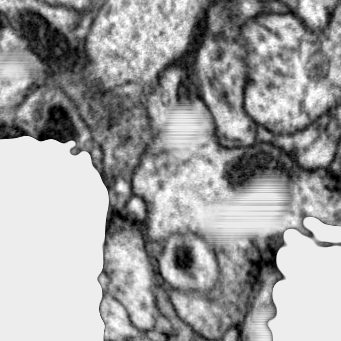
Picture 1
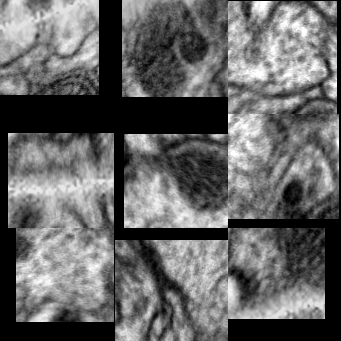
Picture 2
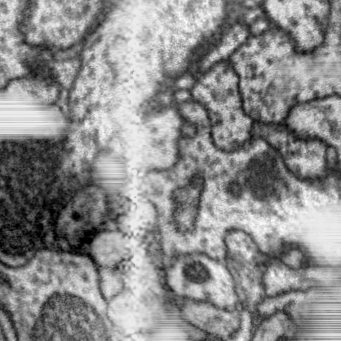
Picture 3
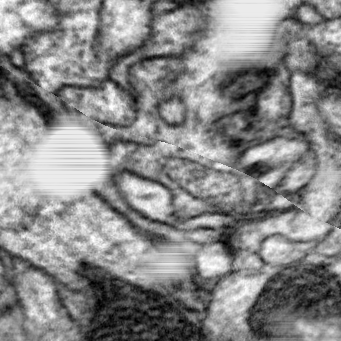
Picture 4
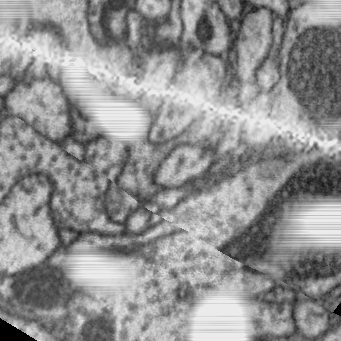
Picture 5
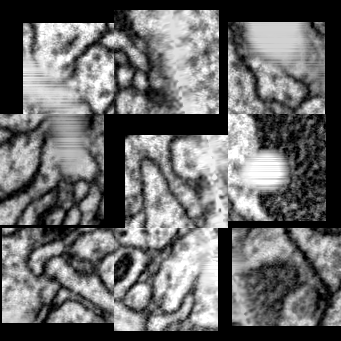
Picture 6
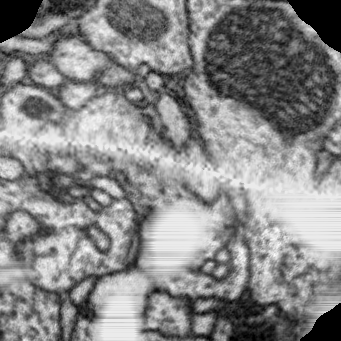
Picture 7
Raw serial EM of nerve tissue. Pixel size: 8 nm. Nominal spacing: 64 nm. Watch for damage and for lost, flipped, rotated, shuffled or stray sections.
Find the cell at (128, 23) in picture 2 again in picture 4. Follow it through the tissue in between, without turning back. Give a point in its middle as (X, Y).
(275, 248)

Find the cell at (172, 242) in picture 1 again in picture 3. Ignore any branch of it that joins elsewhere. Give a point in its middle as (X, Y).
(204, 277)

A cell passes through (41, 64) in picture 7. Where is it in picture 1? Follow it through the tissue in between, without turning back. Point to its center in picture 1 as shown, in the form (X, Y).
(239, 263)

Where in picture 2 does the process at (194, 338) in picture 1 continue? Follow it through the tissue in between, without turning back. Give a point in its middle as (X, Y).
(15, 85)

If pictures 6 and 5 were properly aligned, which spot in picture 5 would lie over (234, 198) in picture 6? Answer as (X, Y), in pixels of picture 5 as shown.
(267, 157)

